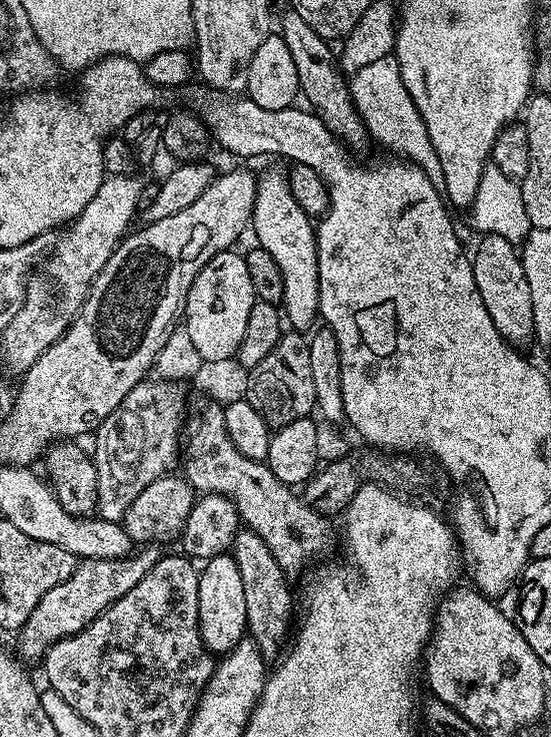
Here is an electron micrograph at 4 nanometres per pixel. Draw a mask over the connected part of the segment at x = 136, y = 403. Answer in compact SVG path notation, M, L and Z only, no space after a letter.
M145 378L100 424L94 433L98 470L98 502L96 512L101 520L123 521L126 510L150 482L169 475L177 467L182 452L184 392L179 383Z

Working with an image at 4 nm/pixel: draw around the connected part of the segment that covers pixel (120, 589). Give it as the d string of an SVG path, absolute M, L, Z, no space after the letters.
M144 546L122 558L81 559L70 578L66 578L66 582L58 582L54 590L46 590L46 594L42 594L42 602L34 606L34 614L26 618L24 627L18 632L21 652L19 655L25 661L43 661L44 653L51 644L78 634L111 604L118 602L122 594L134 590L134 586L138 586L138 582L142 582L142 578L146 578L146 574L150 574L150 570L161 563L158 549L156 546Z

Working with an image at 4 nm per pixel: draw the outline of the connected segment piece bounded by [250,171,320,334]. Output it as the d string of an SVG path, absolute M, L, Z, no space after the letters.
M282 171L268 172L256 182L256 197L252 211L251 231L256 231L255 243L278 262L284 283L282 316L295 331L304 334L317 323L320 314L318 302L318 250L313 217L306 215L288 186L288 177Z

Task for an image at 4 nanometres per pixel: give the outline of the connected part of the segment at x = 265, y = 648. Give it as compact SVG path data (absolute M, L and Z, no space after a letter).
M237 531L230 554L236 560L238 574L242 574L242 591L246 597L247 635L260 647L265 661L275 661L281 655L294 628L289 577L284 575L282 566L278 566L276 553L270 550L270 546L266 546L263 536L259 536L257 532Z

